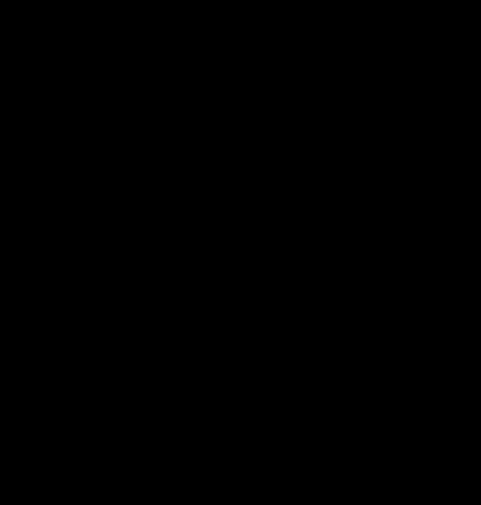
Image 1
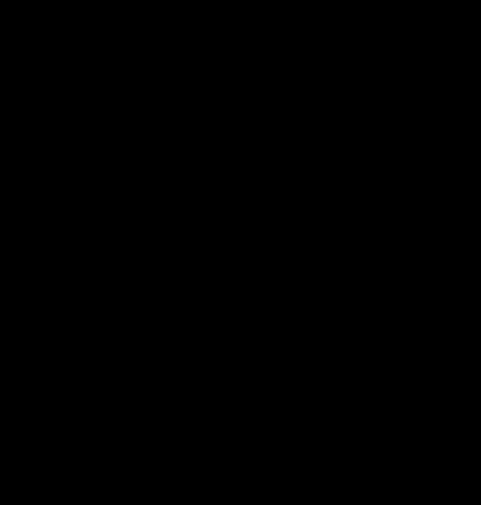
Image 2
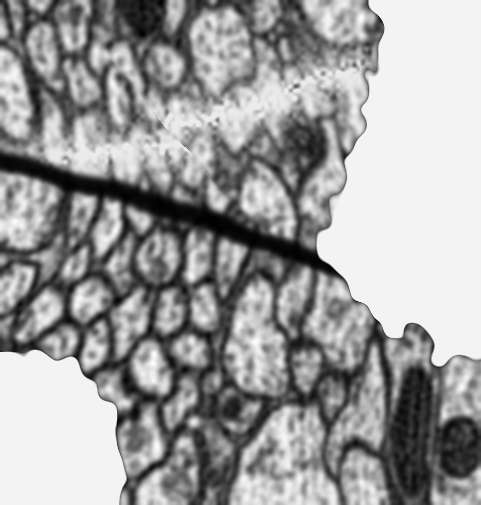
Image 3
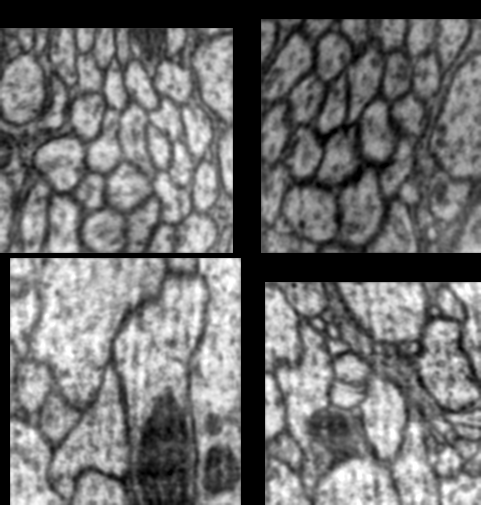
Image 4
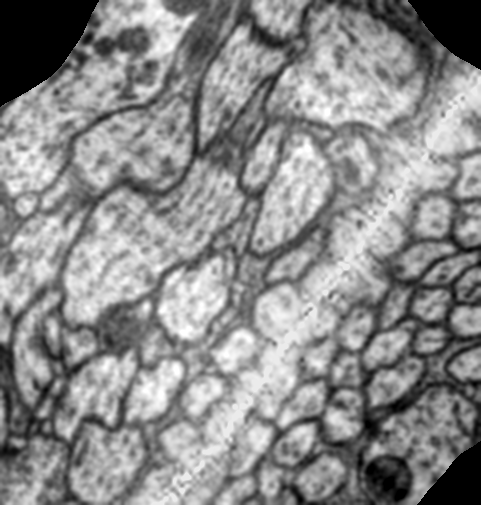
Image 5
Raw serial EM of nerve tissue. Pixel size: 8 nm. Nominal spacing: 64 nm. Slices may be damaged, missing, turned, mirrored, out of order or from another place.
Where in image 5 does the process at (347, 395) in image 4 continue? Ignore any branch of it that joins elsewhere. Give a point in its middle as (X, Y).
(78, 345)

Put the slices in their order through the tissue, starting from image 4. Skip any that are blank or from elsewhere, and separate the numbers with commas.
4, 3, 5

